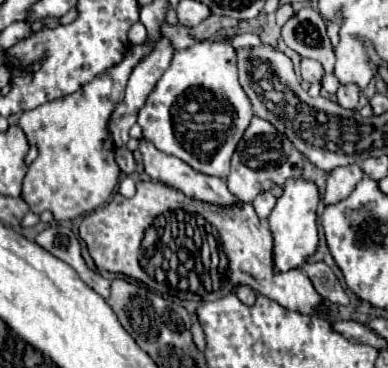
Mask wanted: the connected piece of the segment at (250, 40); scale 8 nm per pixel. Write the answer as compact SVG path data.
M238 34L232 40L228 40L228 44L232 44L234 48L250 48L250 46L260 46L260 38L256 34Z

